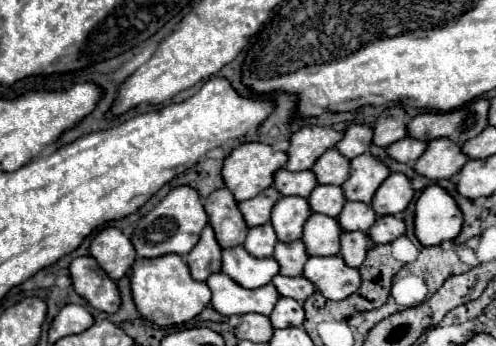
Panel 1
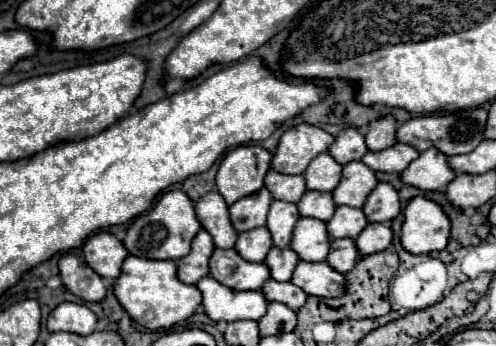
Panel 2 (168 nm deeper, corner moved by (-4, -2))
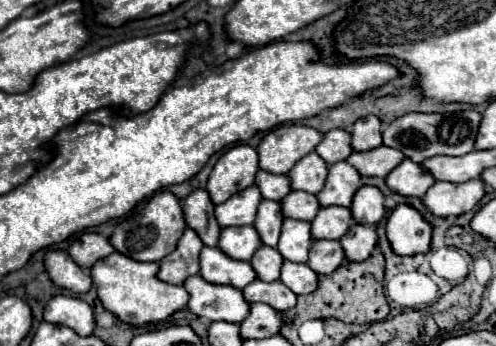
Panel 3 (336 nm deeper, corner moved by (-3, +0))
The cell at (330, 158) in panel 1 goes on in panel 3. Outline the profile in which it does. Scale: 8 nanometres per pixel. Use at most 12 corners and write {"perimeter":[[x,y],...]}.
{"perimeter":[[310,152],[288,172],[294,190],[318,194],[328,164]]}

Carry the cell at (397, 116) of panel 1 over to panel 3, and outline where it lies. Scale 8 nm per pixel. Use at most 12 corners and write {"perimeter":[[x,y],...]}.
{"perimeter":[[366,116],[354,124],[358,152],[382,146],[382,122]]}

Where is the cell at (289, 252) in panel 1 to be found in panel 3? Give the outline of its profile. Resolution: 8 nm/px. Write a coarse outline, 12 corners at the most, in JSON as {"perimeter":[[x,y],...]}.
{"perimeter":[[260,246],[250,260],[258,278],[274,282],[284,264],[276,248]]}

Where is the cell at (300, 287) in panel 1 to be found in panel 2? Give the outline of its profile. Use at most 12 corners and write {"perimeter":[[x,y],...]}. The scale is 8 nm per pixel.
{"perimeter":[[267,280],[261,292],[267,302],[299,310],[307,294],[291,282]]}

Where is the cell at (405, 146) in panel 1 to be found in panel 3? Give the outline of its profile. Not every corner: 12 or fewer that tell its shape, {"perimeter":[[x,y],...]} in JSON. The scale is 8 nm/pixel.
{"perimeter":[[390,146],[352,152],[362,176],[388,176],[404,154]]}

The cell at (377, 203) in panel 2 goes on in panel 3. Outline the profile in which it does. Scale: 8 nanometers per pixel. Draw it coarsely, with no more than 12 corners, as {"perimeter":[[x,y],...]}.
{"perimeter":[[362,186],[352,200],[358,224],[384,218],[384,194],[376,186]]}

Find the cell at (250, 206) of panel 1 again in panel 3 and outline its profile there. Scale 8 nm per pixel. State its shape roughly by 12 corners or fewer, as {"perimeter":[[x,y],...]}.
{"perimeter":[[250,186],[216,206],[222,228],[254,224],[262,194]]}

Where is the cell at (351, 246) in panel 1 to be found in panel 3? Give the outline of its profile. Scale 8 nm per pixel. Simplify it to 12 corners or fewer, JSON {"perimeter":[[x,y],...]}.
{"perimeter":[[316,240],[308,266],[332,274],[346,254],[338,240]]}

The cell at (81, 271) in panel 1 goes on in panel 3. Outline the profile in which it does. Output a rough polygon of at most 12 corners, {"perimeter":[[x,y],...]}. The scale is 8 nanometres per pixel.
{"perimeter":[[68,252],[44,258],[50,280],[74,294],[92,288],[92,276]]}

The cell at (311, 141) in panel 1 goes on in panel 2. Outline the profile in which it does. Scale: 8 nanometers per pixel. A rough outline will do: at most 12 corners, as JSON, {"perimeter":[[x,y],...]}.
{"perimeter":[[311,124],[283,132],[271,160],[281,174],[303,174],[333,144]]}

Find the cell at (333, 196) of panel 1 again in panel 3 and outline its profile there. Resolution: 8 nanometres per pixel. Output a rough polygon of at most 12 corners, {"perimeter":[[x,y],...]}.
{"perimeter":[[292,190],[280,204],[284,216],[314,220],[314,194]]}

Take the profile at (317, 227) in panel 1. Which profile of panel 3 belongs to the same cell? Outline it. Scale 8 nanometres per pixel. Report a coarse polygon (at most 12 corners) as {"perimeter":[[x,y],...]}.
{"perimeter":[[286,218],[278,252],[308,262],[314,244],[310,222]]}

